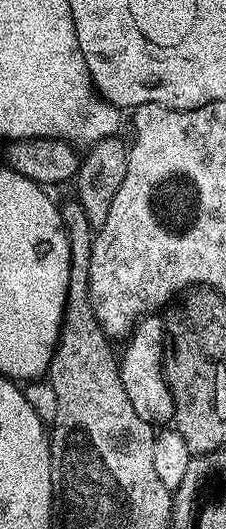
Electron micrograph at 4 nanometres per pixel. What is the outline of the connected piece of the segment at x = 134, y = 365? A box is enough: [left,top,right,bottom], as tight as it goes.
[119,313,174,424]

